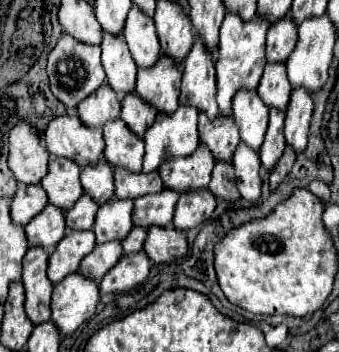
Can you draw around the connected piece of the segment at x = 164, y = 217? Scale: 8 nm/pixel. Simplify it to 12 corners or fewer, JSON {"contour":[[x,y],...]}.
{"contour":[[164,188],[134,200],[136,226],[166,226],[180,194]]}

